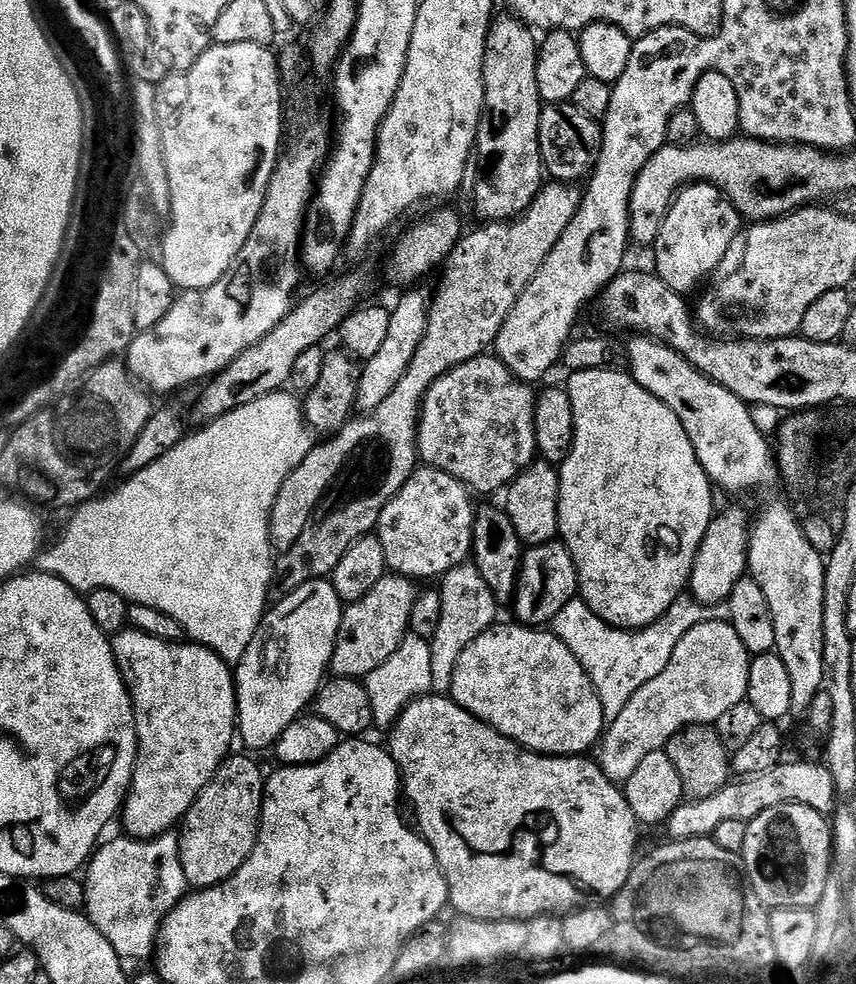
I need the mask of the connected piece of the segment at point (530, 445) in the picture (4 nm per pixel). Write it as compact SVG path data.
M492 354L476 356L470 362L462 362L458 367L451 368L428 387L420 406L416 425L416 450L419 459L427 467L437 468L453 476L455 480L460 480L465 488L476 494L496 491L499 493L507 488L508 483L523 468L533 463L538 452L528 388L527 383L517 380Z

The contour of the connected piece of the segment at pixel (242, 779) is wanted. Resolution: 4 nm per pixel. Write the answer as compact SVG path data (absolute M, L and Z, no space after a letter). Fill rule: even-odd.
M229 755L220 763L211 782L196 795L179 829L181 866L193 889L223 884L248 861L256 844L266 776L260 773L251 755L243 755Z

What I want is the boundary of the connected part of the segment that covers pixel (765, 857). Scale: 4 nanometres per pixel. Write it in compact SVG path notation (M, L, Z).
M783 804L770 810L762 810L762 814L748 821L742 853L742 871L750 892L760 899L765 908L815 909L816 903L822 897L822 890L830 879L830 867L833 863L833 825L824 819L825 813L814 810L811 806Z

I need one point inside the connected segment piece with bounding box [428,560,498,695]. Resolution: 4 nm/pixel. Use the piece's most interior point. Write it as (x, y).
(467, 607)

